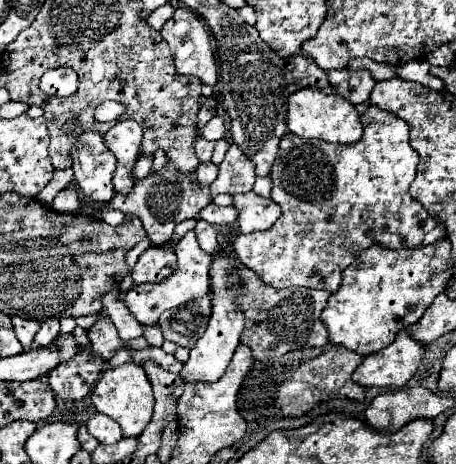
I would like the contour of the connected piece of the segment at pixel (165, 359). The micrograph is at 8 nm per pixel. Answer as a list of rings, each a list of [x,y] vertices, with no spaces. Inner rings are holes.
[[[147,348],[147,350],[139,350],[139,352],[133,352],[131,358],[133,358],[135,364],[145,362],[145,360],[155,360],[163,370],[175,372],[175,374],[179,374],[179,370],[181,370],[181,366],[183,366],[173,354],[167,354],[163,348]]]

